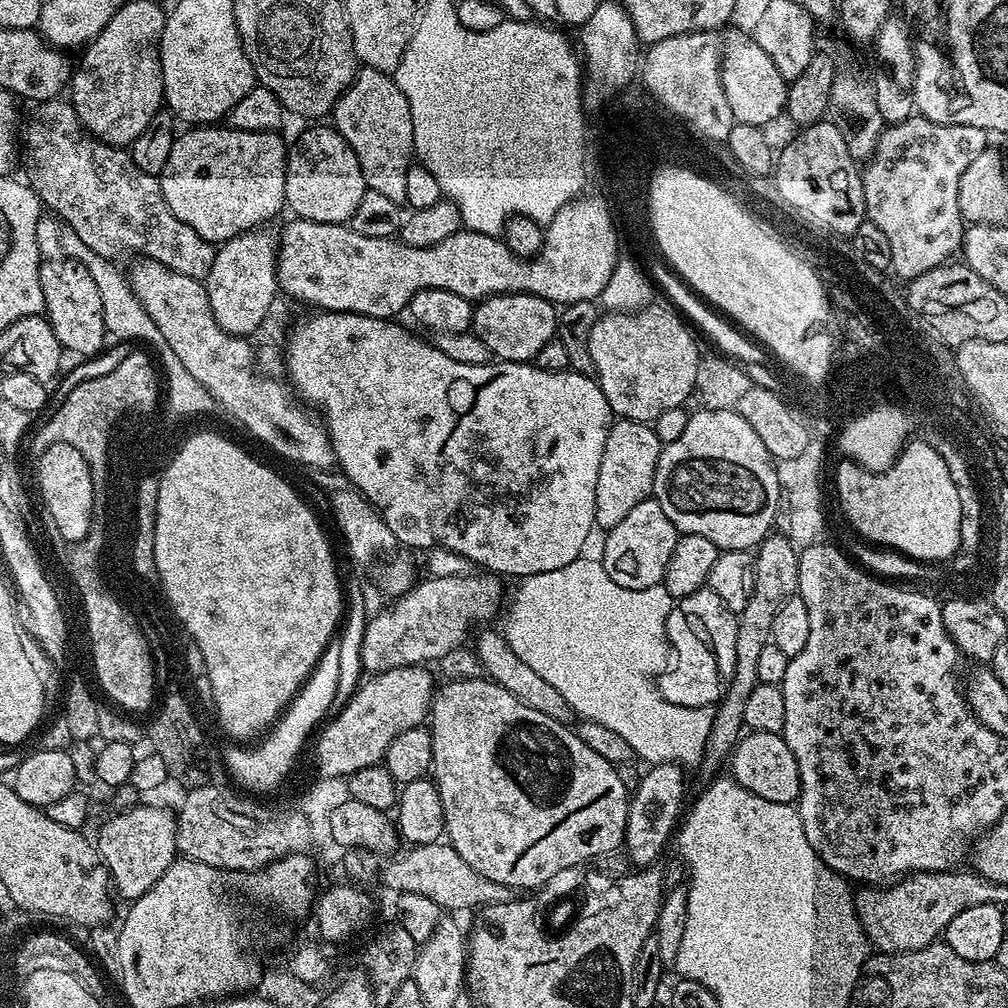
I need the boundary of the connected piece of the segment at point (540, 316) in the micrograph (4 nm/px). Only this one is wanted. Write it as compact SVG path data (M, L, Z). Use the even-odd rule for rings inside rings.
M501 292L498 296L486 296L472 310L471 331L489 347L491 355L500 362L532 362L558 332L558 312L551 300L544 300L529 292Z

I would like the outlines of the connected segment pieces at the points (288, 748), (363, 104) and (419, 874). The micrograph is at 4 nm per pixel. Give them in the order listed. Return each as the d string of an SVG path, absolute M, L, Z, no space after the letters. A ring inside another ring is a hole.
M338 643L328 644L292 703L285 708L279 720L259 737L260 745L257 748L252 742L244 745L238 742L228 742L228 745L223 748L222 764L234 780L232 782L235 787L248 794L276 792L291 778L292 771L295 770L296 763L299 762L300 755L303 754L304 747L308 744L308 739L310 739L310 744L314 733L321 727L322 721L333 711L336 704L339 662ZM312 731L314 731L313 736Z
M361 67L348 89L337 98L330 120L354 150L367 190L376 190L390 202L403 205L406 174L414 163L414 122L410 102L395 79L389 73Z
M447 842L413 845L406 851L391 855L381 867L382 882L399 894L402 892L423 894L441 909L459 912L464 908L480 908L485 904L505 904L515 899L516 892L504 883L491 882L478 874L463 861L462 856Z

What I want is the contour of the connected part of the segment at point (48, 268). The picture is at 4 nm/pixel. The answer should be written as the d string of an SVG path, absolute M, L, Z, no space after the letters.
M45 259L40 265L40 285L44 299L46 319L52 324L61 349L65 353L77 352L80 356L92 356L106 341L101 295L97 283L86 266L78 260Z

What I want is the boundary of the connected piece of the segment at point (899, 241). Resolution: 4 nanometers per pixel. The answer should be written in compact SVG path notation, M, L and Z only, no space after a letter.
M921 114L885 127L880 141L863 165L864 207L869 221L877 224L890 244L891 271L912 281L931 268L945 265L961 251L966 223L959 210L958 192L963 171L990 144L989 133L978 126L935 124Z

